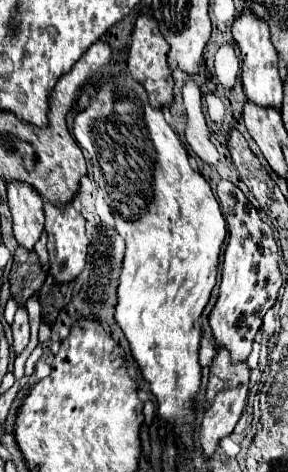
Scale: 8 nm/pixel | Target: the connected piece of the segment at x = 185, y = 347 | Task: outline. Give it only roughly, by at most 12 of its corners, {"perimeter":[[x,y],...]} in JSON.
{"perimeter":[[128,73],[72,133],[126,241],[116,321],[190,451],[226,221]]}

